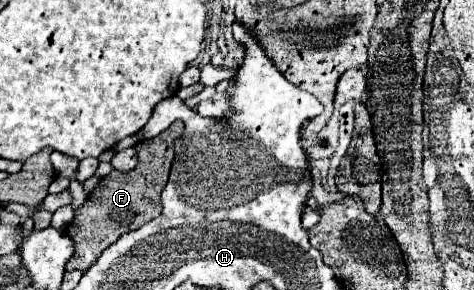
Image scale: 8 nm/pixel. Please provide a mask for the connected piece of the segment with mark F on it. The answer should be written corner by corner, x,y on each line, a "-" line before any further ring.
174,121
166,131
162,131
158,137
152,137
148,141
136,143
138,163
130,171
112,171
110,175
102,177
98,187
92,191
92,195
84,201
82,207
74,211
72,223
66,227
68,237
72,237
76,245
76,255
66,263
66,271
74,269
90,269
100,253
118,241
128,231
138,229
140,225
152,221
156,215
160,215
160,193
164,185
168,183
168,173
174,161
174,141
182,135
184,125
180,121

